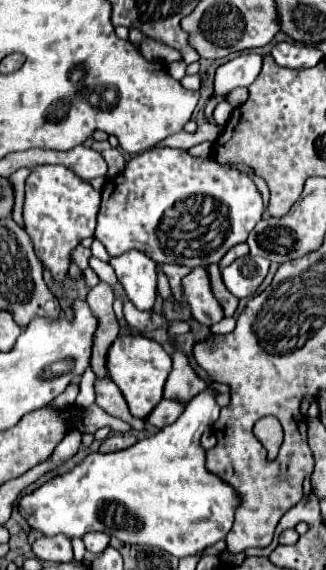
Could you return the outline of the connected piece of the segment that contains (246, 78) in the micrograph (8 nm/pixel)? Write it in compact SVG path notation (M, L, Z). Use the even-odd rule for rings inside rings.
M240 54L234 60L218 66L213 95L222 96L238 86L250 86L262 68L262 56L258 54Z

